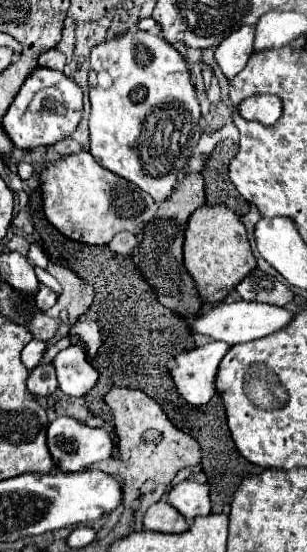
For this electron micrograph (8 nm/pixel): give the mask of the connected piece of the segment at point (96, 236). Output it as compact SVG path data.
M88 151L72 153L48 163L40 171L40 187L46 219L64 237L88 245L108 245L116 233L132 233L142 221L142 215L154 203L148 193L142 193L142 189L130 181L98 165Z

